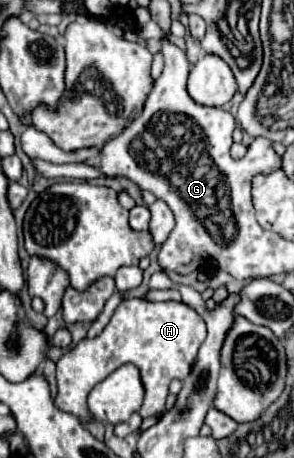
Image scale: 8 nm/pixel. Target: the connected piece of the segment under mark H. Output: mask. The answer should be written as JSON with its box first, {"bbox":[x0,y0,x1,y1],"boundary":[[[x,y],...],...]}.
{"bbox":[56,299,206,419],"boundary":[[[126,299],[118,305],[112,319],[104,331],[92,339],[82,339],[76,347],[66,351],[56,363],[58,397],[56,407],[80,417],[88,417],[86,397],[92,387],[106,379],[118,367],[132,363],[140,371],[144,385],[142,419],[164,413],[164,403],[168,397],[168,385],[172,379],[184,379],[194,365],[198,347],[206,337],[204,319],[182,301],[150,303],[142,299]]]}

